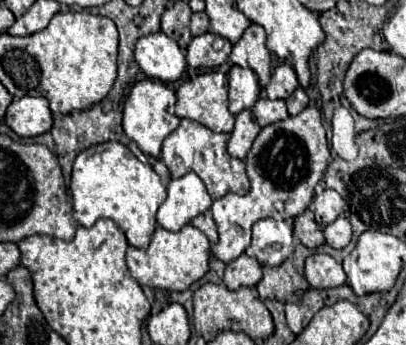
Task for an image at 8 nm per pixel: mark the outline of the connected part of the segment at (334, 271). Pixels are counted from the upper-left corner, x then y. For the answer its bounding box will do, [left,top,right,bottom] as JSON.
[305,253,345,289]

